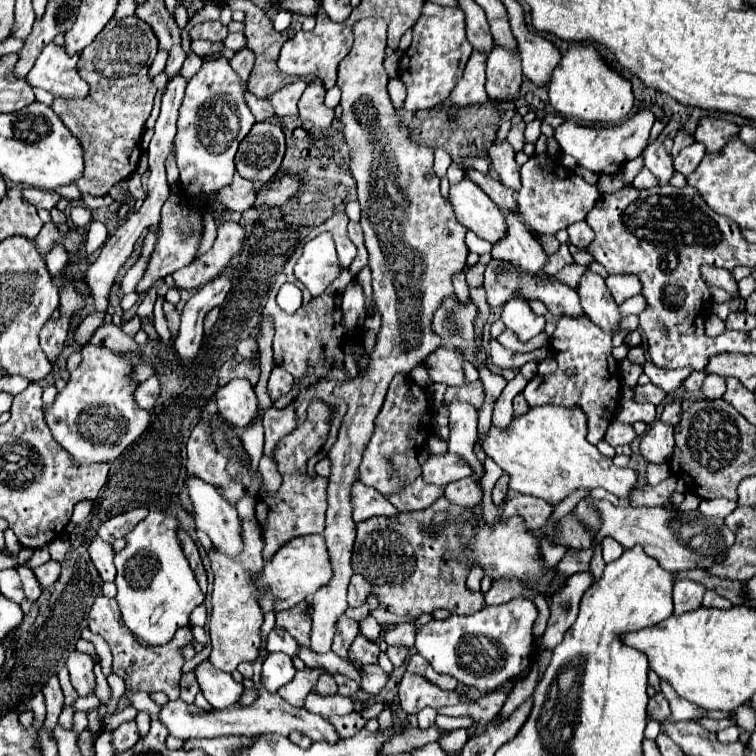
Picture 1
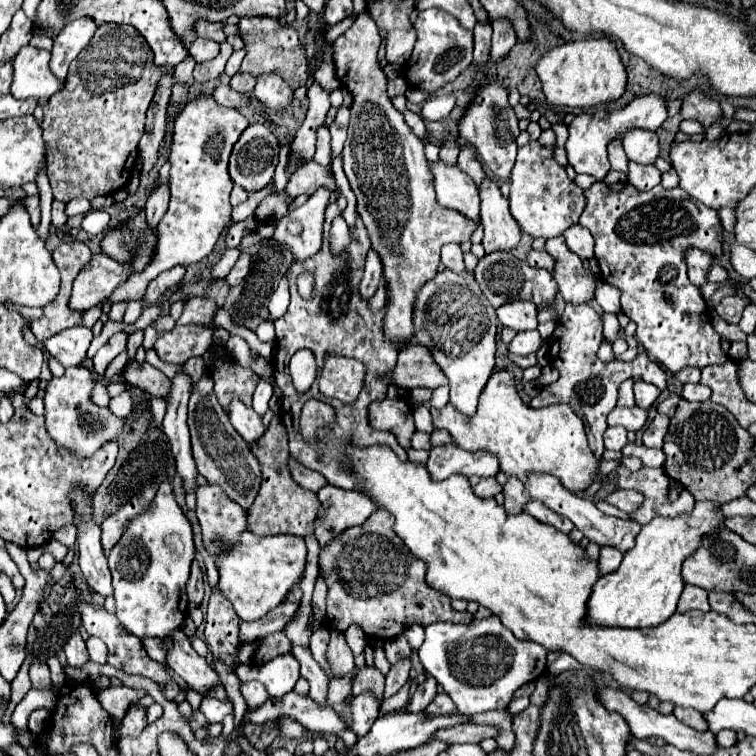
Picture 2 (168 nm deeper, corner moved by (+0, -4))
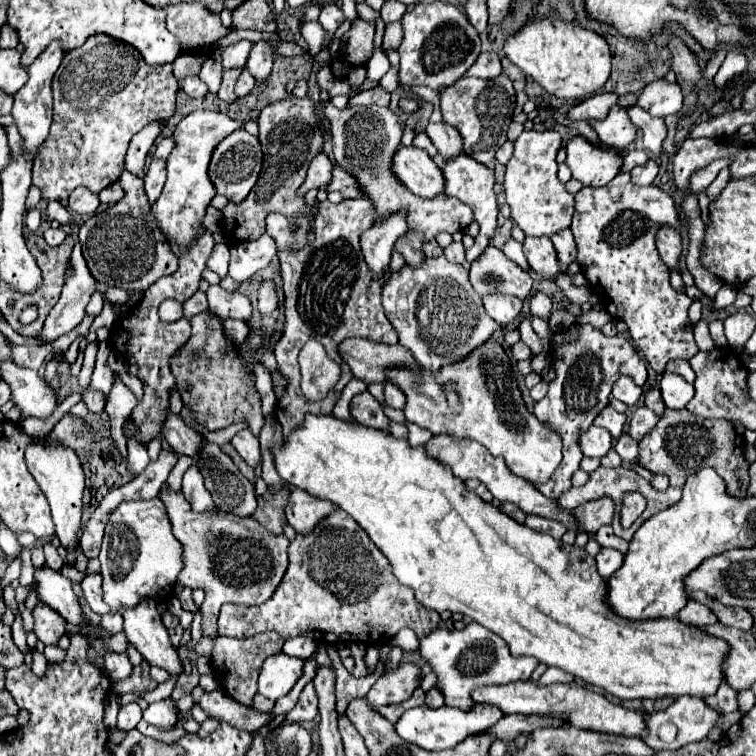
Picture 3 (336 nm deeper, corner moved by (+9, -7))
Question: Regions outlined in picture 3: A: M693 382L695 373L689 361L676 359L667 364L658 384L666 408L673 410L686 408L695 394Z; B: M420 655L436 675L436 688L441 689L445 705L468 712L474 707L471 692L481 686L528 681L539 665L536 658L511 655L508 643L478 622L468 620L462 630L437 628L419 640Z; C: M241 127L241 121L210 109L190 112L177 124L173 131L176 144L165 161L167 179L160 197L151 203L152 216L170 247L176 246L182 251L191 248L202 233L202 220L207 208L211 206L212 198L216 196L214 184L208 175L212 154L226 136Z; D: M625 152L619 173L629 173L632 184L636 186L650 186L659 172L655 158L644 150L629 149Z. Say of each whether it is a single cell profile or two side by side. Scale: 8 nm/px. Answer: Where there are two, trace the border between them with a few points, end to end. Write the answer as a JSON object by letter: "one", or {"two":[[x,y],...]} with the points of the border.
{"A":{"two":[[665,371],[677,373],[692,383]]},"B":"one","C":"one","D":{"two":[[651,157],[646,163],[636,165],[628,172]]}}

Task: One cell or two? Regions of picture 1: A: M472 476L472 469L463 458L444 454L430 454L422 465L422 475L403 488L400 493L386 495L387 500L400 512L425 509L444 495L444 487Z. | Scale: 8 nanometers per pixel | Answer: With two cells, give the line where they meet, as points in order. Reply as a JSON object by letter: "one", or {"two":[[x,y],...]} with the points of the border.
{"A":{"two":[[420,476],[428,483],[443,487]]}}

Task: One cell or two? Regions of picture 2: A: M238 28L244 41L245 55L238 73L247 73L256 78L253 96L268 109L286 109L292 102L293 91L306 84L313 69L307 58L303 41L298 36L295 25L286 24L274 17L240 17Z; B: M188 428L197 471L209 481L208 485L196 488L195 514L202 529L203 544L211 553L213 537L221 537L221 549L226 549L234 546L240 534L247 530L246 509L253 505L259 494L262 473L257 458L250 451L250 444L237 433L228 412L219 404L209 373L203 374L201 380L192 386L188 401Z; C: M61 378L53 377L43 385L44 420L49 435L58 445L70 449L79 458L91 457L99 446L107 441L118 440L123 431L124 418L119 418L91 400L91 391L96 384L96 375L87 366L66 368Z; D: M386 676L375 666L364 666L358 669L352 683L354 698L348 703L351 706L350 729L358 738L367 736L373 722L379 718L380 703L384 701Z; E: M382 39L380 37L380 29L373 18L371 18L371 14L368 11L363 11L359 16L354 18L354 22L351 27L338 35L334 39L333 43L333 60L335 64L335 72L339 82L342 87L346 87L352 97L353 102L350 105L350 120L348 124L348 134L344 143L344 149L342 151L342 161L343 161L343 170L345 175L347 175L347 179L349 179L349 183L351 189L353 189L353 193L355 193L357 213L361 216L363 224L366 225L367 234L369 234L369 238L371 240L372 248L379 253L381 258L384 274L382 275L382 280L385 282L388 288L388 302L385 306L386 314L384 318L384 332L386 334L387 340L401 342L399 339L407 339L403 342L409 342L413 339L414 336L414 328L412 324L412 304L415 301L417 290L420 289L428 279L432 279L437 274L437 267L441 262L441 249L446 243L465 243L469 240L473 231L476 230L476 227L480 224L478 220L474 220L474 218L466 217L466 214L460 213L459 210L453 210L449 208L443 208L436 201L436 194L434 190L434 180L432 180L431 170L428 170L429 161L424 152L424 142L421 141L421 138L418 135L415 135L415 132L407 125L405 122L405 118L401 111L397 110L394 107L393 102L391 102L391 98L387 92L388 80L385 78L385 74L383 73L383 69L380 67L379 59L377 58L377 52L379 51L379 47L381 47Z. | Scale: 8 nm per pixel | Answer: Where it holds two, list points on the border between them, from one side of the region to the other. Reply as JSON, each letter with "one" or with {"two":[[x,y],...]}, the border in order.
{"A":{"two":[[255,77],[262,72],[276,72],[293,90]]},"B":{"two":[[209,484],[216,484],[230,500],[245,510]]},"C":"one","D":{"two":[[354,696],[367,691],[380,702]]},"E":"one"}

